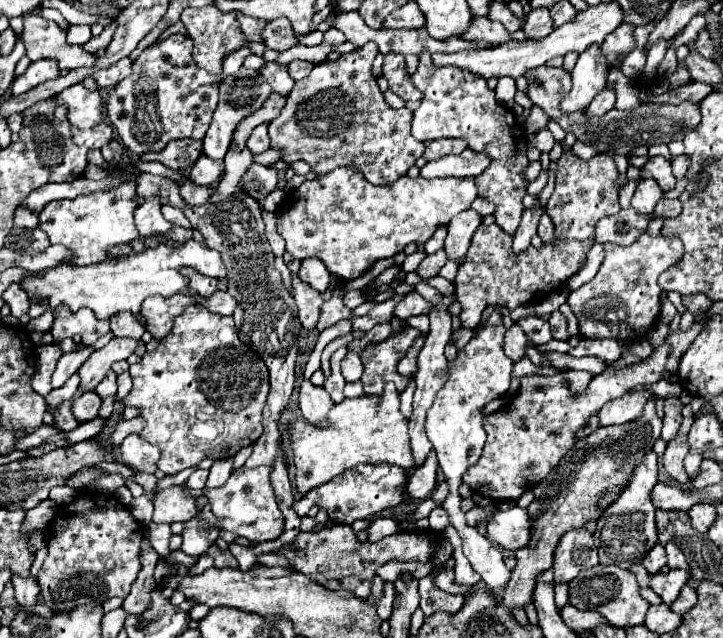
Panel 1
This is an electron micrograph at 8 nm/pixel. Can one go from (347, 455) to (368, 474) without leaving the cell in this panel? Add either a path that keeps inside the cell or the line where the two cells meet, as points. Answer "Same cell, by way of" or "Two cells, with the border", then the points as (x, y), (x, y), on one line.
Two cells, with the border (304, 495), (312, 489), (330, 482), (336, 475), (341, 475), (344, 471), (350, 470), (360, 463), (372, 465), (385, 463), (397, 465), (407, 470)

